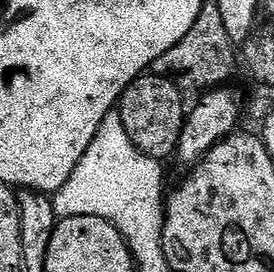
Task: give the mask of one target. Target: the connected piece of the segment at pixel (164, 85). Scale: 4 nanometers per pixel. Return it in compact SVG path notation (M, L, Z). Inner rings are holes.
M145 73L133 81L120 96L118 110L122 117L122 125L126 125L126 133L130 133L130 141L142 153L152 159L167 160L168 154L175 152L180 144L180 134L184 128L186 106L181 88L171 79L160 75Z

